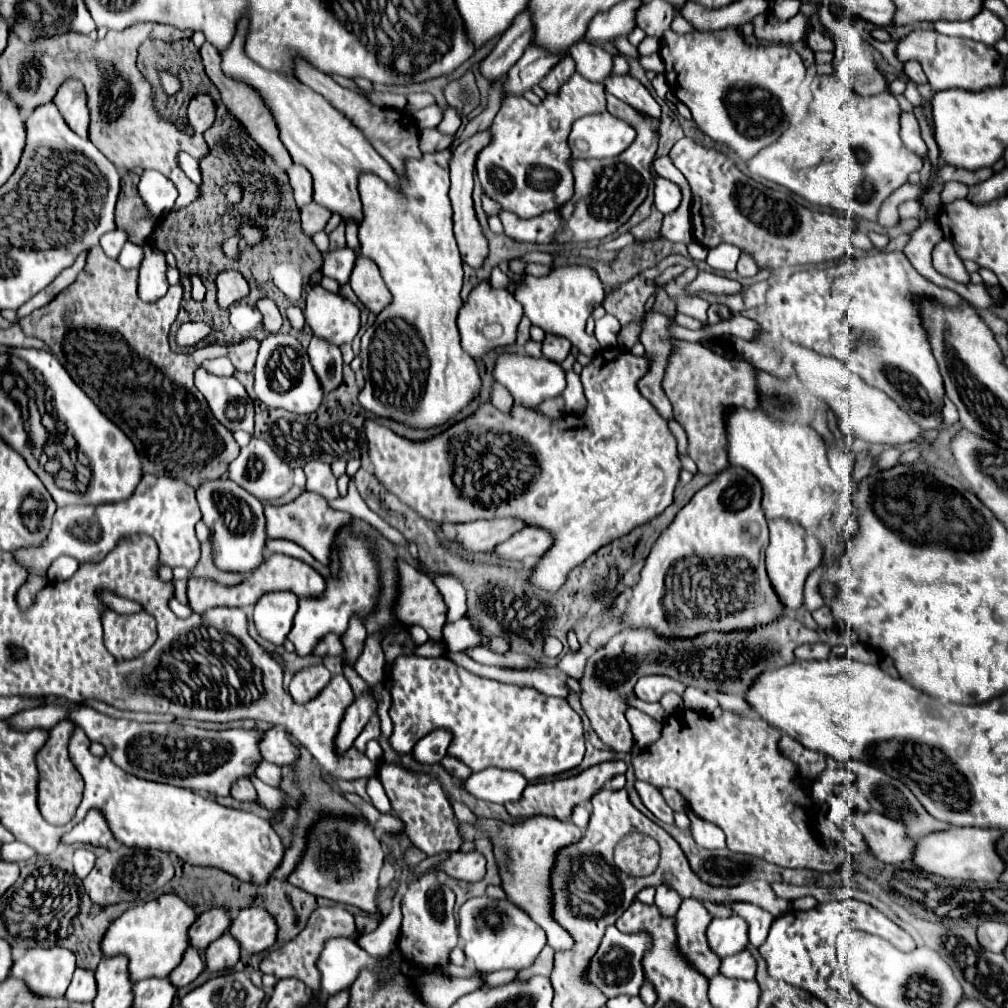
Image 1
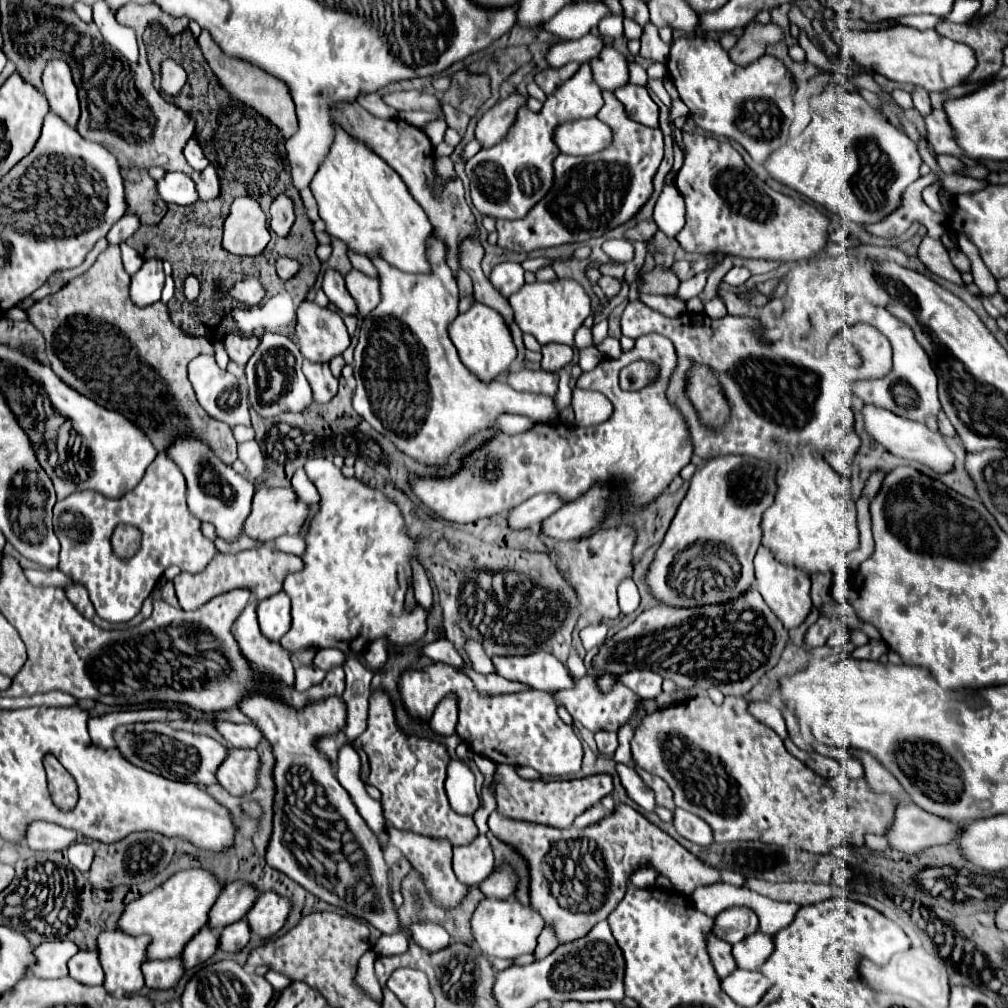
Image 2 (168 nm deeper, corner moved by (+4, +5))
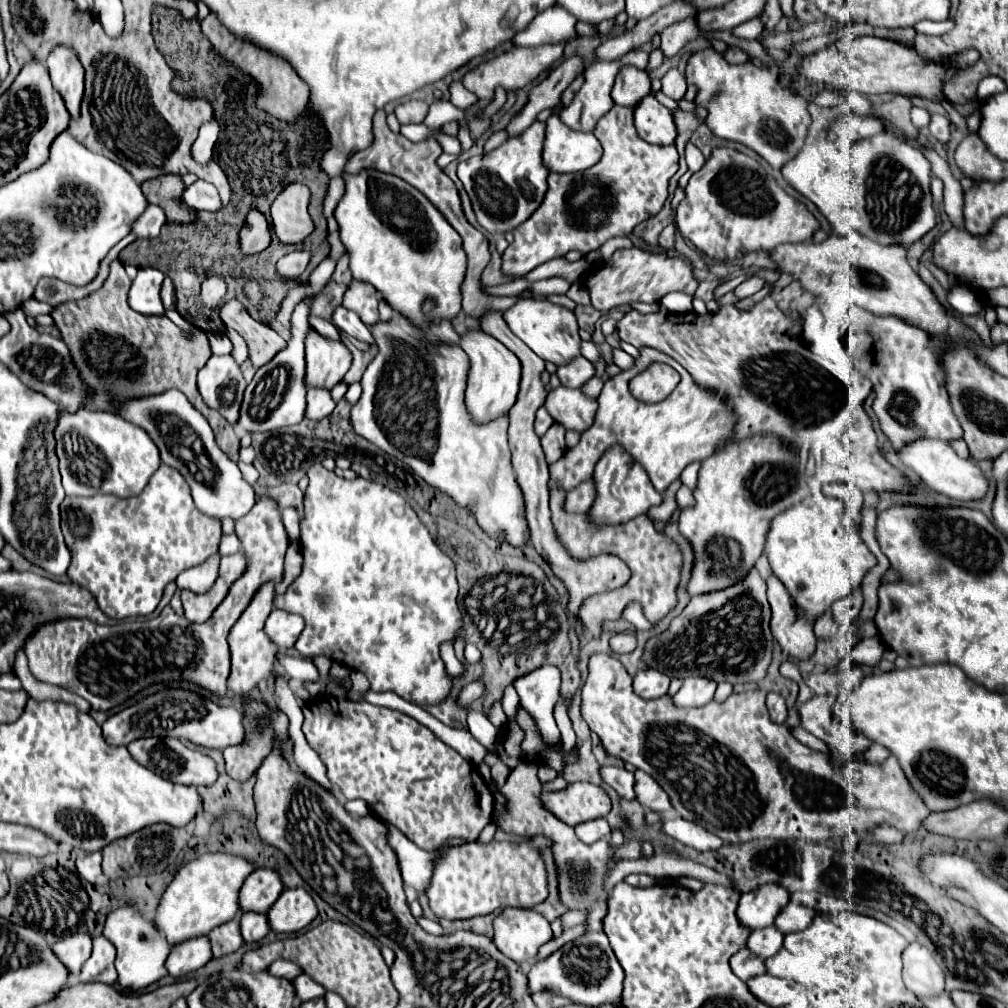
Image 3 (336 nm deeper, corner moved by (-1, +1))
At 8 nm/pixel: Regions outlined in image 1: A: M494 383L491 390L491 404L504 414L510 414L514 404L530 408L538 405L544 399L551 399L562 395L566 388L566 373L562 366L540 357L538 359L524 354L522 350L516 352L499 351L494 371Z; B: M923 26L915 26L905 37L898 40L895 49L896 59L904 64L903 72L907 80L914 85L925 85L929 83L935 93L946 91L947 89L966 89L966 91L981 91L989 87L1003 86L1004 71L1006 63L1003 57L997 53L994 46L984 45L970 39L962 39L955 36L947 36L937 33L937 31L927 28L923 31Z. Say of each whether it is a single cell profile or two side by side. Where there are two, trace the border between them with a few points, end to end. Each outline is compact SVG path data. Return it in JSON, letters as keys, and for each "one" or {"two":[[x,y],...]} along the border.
{"A":{"two":[[495,380],[508,391],[515,403]]},"B":{"two":[[904,64],[908,61],[917,61],[928,82]]}}

